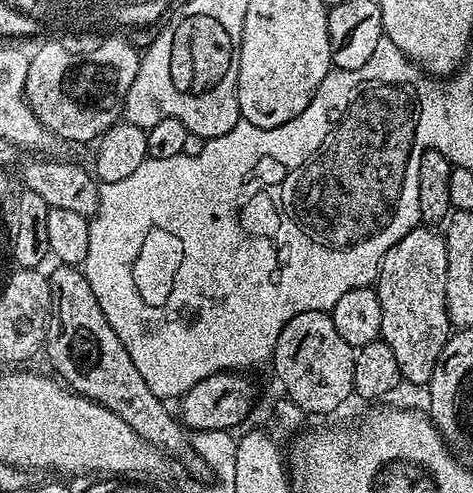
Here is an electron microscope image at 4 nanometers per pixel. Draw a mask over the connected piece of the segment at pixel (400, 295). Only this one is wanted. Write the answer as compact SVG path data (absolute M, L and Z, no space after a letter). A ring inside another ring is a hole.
M419 227L408 231L400 243L386 252L378 268L376 292L380 299L381 340L392 347L406 385L429 386L432 371L436 371L436 363L452 332L446 306L446 239L434 229L437 228Z

